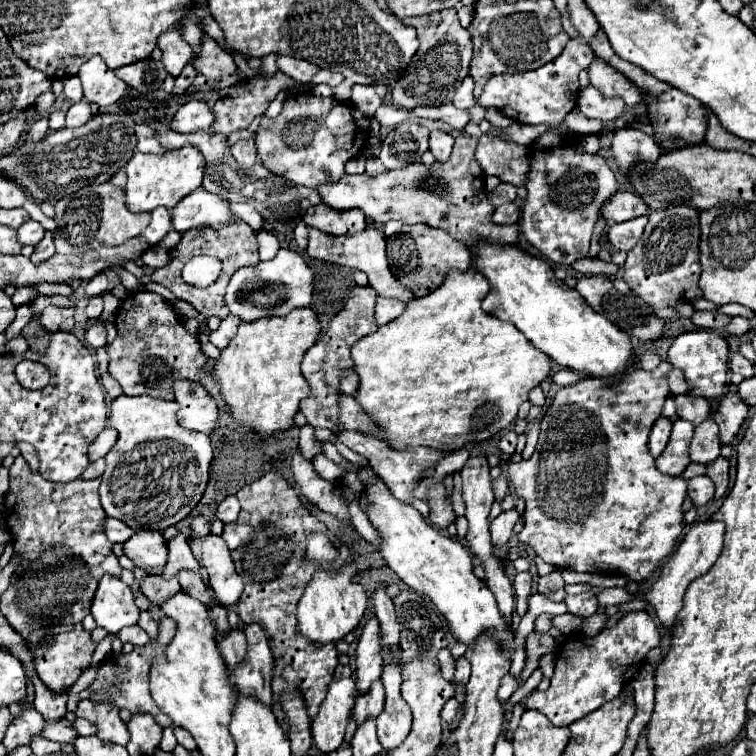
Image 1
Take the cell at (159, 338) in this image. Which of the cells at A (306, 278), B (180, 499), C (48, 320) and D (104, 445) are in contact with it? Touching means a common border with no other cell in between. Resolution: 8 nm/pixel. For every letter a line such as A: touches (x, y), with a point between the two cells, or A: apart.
A: apart
B: touches (148, 395)
C: apart
D: apart

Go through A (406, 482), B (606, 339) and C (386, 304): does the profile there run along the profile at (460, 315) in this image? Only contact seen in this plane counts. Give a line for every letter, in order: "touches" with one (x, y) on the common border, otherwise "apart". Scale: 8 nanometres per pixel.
A: touches (412, 446)
B: touches (504, 320)
C: touches (394, 318)

